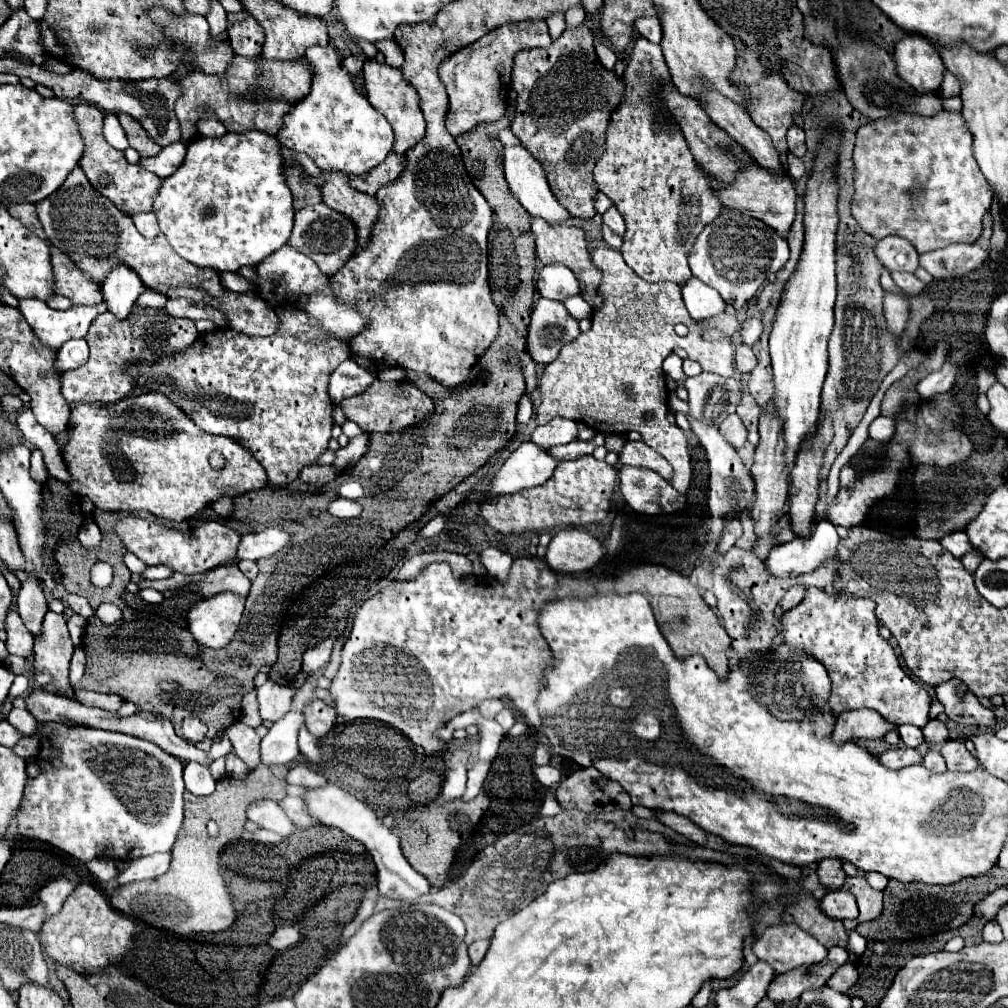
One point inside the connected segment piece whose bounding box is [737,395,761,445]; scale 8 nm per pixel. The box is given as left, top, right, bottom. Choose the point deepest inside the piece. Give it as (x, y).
(748, 410)

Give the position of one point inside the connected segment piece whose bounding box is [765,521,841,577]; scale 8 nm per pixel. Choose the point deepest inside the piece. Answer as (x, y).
(802, 555)

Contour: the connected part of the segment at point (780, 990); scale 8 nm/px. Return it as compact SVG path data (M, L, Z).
M831 947L827 959L823 959L819 965L813 965L811 969L795 969L783 975L777 975L767 991L767 997L775 1003L783 1001L795 1001L801 997L803 991L821 989L825 981L839 969L843 963L847 963L847 951L843 947Z

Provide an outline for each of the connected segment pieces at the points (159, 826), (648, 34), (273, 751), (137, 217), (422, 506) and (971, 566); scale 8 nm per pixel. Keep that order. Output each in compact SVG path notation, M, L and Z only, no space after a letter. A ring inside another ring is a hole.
M47 723L41 727L41 751L37 757L37 765L41 767L41 775L35 779L27 779L25 785L25 797L21 803L21 813L19 813L19 833L23 837L31 837L31 839L39 839L45 841L69 855L73 855L79 861L91 861L97 857L109 857L109 859L123 859L123 861L131 861L131 859L139 859L145 855L153 855L153 853L169 853L173 849L175 837L179 835L179 829L183 825L183 761L165 753L163 749L159 749L157 745L133 737L133 735L125 735L125 733L115 733L115 731L99 731L99 729L75 729L75 727L65 727L65 725L55 725L55 723Z
M653 15L653 17L639 17L639 21L635 21L635 29L639 31L641 37L653 41L653 43L659 43L661 41L661 23L659 23L659 17Z
M289 711L283 719L273 723L269 733L261 739L261 763L289 765L299 757L297 731L305 723L301 711Z
M147 211L147 213L135 213L131 215L137 231L145 237L145 239L151 239L159 233L159 225L157 225L157 217L153 211Z
M479 125L479 129L471 129L471 133L463 133L457 137L457 145L461 147L463 163L467 173L471 175L473 185L479 189L479 193L487 199L487 203L493 209L493 229L489 233L489 287L493 295L493 303L499 309L499 335L497 341L491 343L491 349L479 359L479 375L465 385L463 389L447 387L433 377L427 377L425 373L415 373L415 371L405 371L405 381L427 393L435 401L435 413L423 423L417 423L413 427L407 427L403 431L395 433L371 433L369 435L369 449L360 461L351 469L343 471L335 481L327 483L325 489L317 489L315 485L307 485L299 479L295 479L291 485L285 487L263 487L259 491L245 493L241 497L233 499L233 517L239 521L247 521L255 527L255 531L261 531L265 527L281 527L293 535L291 543L281 549L277 555L271 555L267 559L259 559L259 575L251 583L251 591L245 601L245 613L243 621L233 637L233 641L223 647L223 649L207 649L199 645L189 629L183 629L163 617L157 615L155 607L149 607L141 601L141 605L131 605L127 603L127 583L131 581L131 571L123 563L123 555L127 553L125 543L117 537L115 533L115 523L129 517L127 513L107 513L101 509L95 509L95 523L101 527L101 547L99 549L83 549L79 541L75 543L63 543L55 549L55 559L61 565L63 573L63 585L69 593L85 595L89 605L97 609L101 603L115 603L123 609L123 619L113 623L113 625L103 625L97 617L87 619L85 635L83 635L83 649L87 655L87 665L85 665L85 675L81 685L89 691L97 693L115 693L123 701L131 701L137 705L137 713L149 711L153 715L167 717L175 733L181 737L181 723L185 717L197 717L207 725L207 735L199 743L201 749L209 749L211 741L215 735L225 731L229 725L239 721L239 707L241 699L245 693L253 691L253 677L259 673L263 665L273 665L277 661L277 635L281 632L283 622L279 622L279 617L285 617L291 603L301 596L303 590L311 583L313 575L321 575L325 569L335 567L339 563L349 563L357 561L361 557L373 555L381 545L385 545L397 531L407 527L409 523L417 521L425 511L427 505L441 495L449 493L453 487L457 487L461 481L465 481L469 475L473 475L477 469L481 469L489 457L493 457L497 451L501 451L515 435L517 427L517 407L519 399L525 395L525 377L521 369L521 353L527 353L527 329L529 329L529 315L533 309L533 273L535 273L535 241L531 237L531 219L529 213L511 197L507 189L507 181L503 177L503 145L497 141L497 125ZM347 479L357 479L365 495L357 499L363 507L361 515L355 519L337 519L333 517L327 507L331 501L337 499L337 487L341 481ZM291 491L303 491L307 497L303 501L295 501L289 497ZM319 509L319 517L309 515L309 511ZM95 561L105 561L113 567L113 583L105 589L99 589L91 583L89 571ZM165 681L173 681L177 687L171 691L163 691L159 685Z
M973 551L973 553L969 553L967 557L963 557L961 559L961 563L965 565L965 569L969 571L969 573L973 573L977 567L979 567L979 563L983 561L983 555L979 553L979 551Z

